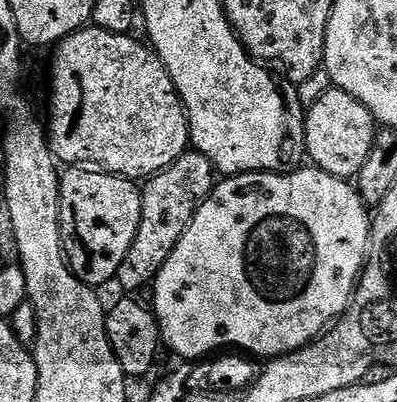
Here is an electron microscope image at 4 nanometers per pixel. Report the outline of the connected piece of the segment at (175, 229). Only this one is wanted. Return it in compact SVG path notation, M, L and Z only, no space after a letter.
M188 149L178 158L171 168L158 172L143 188L143 203L141 205L141 225L139 234L117 271L116 283L126 288L126 293L133 294L136 288L141 288L156 277L158 270L167 262L167 258L175 250L177 243L183 238L194 216L199 211L199 205L212 197L217 178L214 178L215 166L196 149Z

